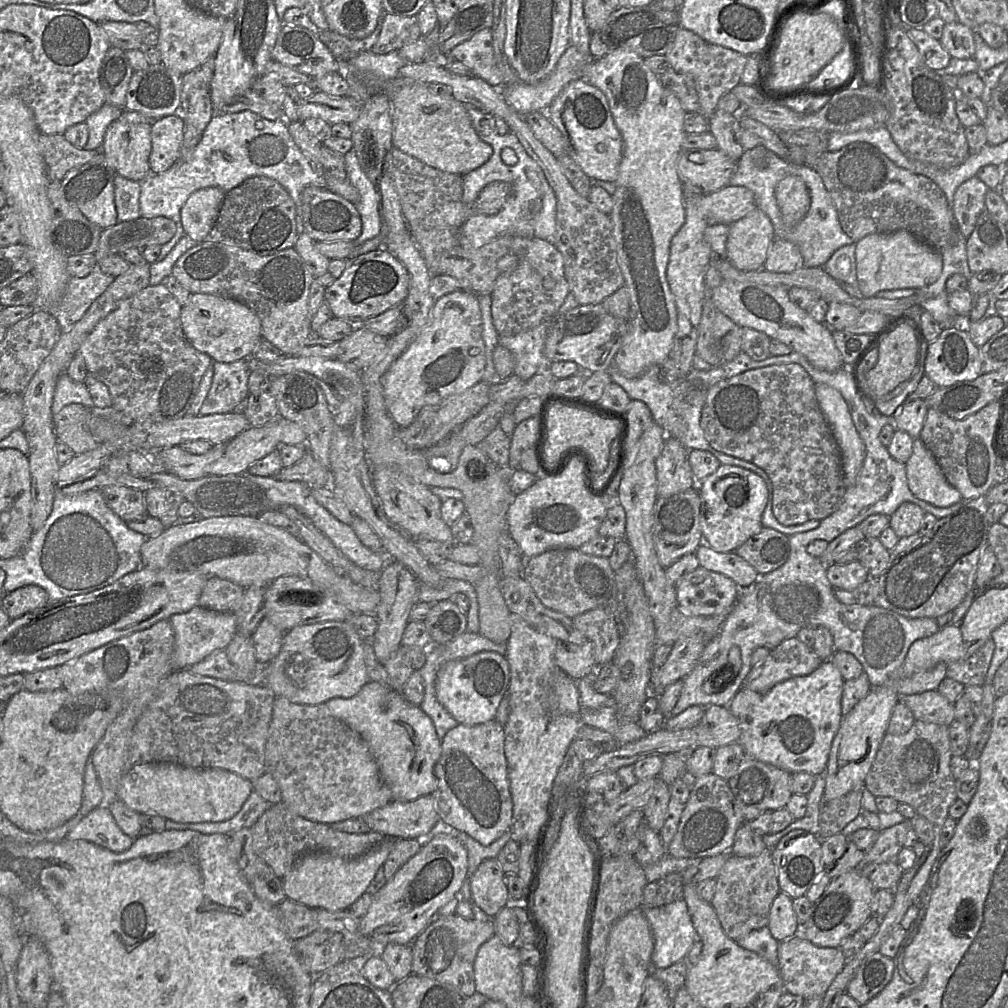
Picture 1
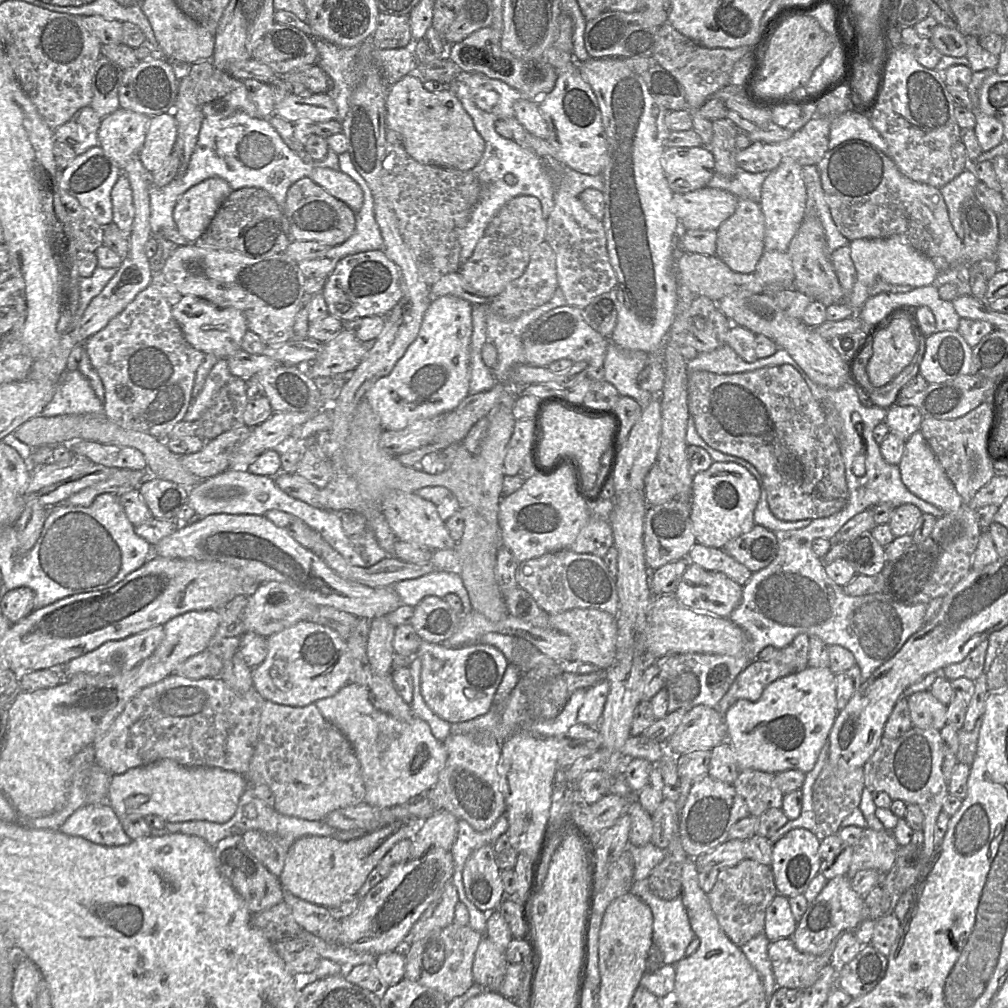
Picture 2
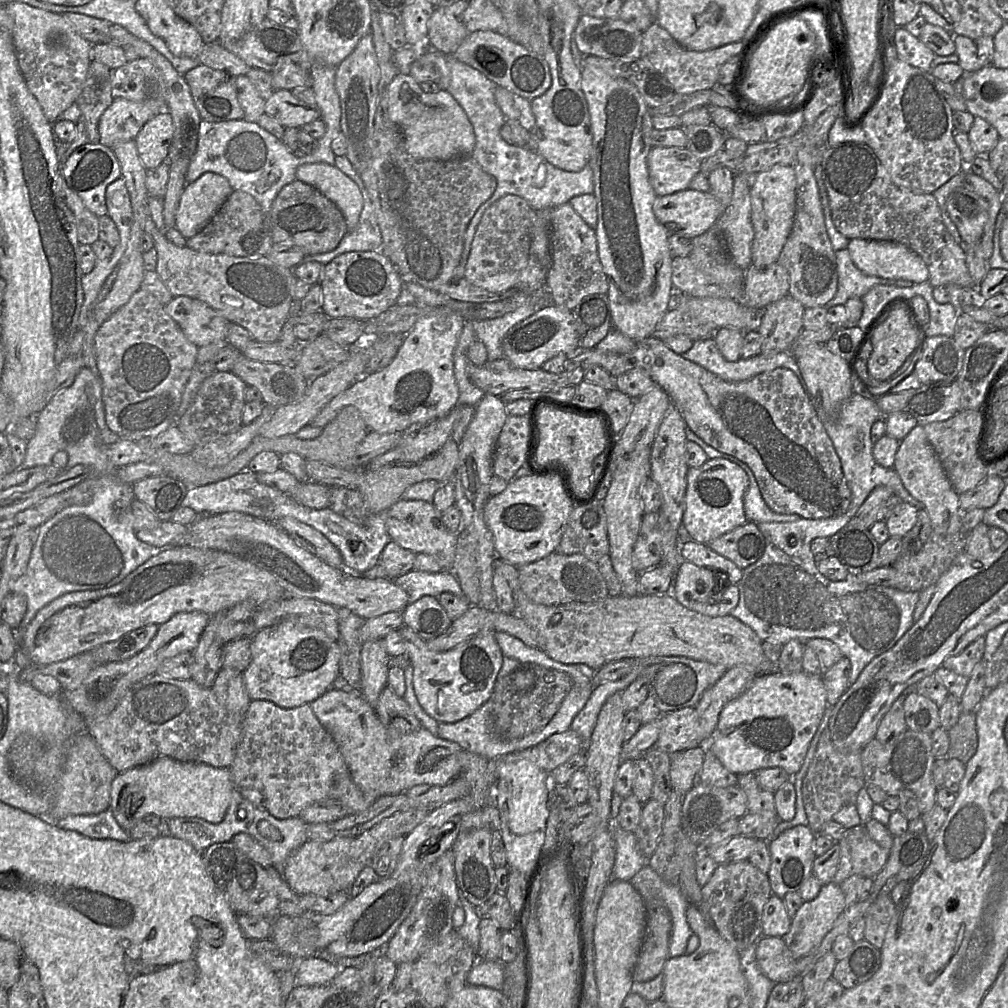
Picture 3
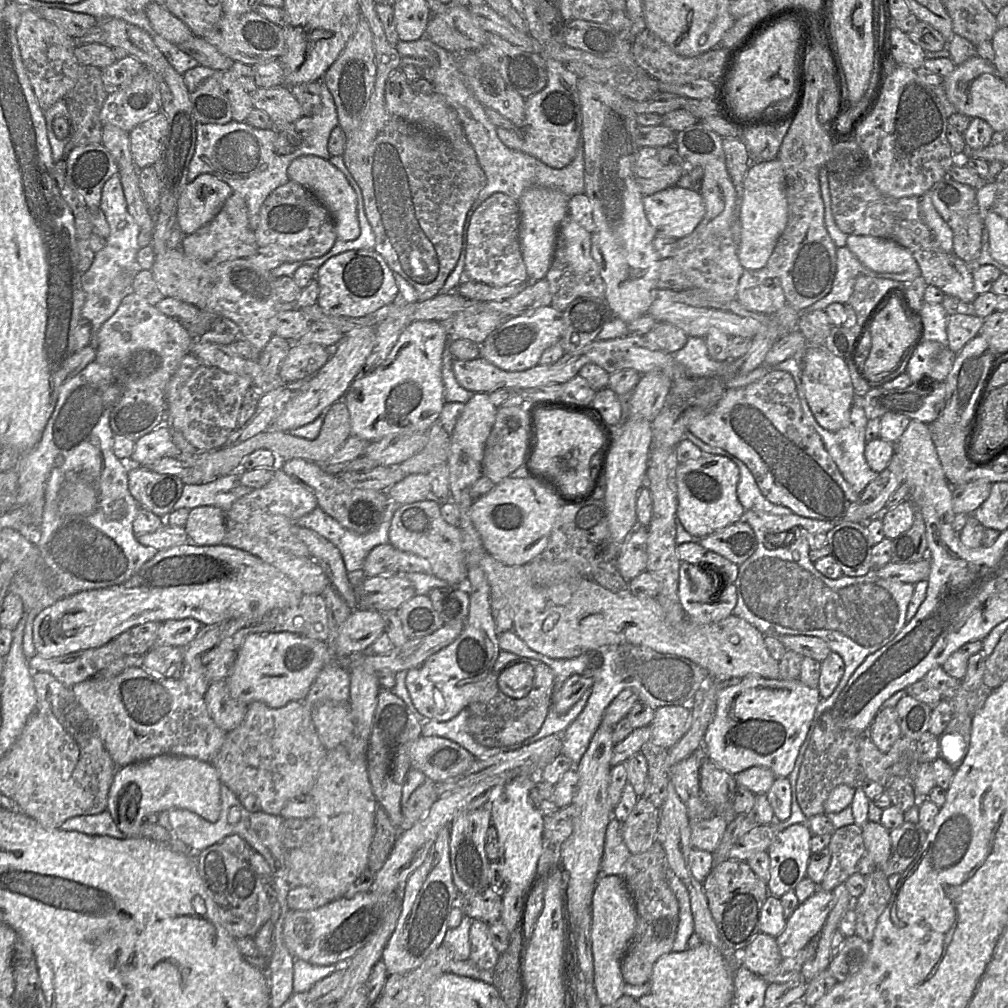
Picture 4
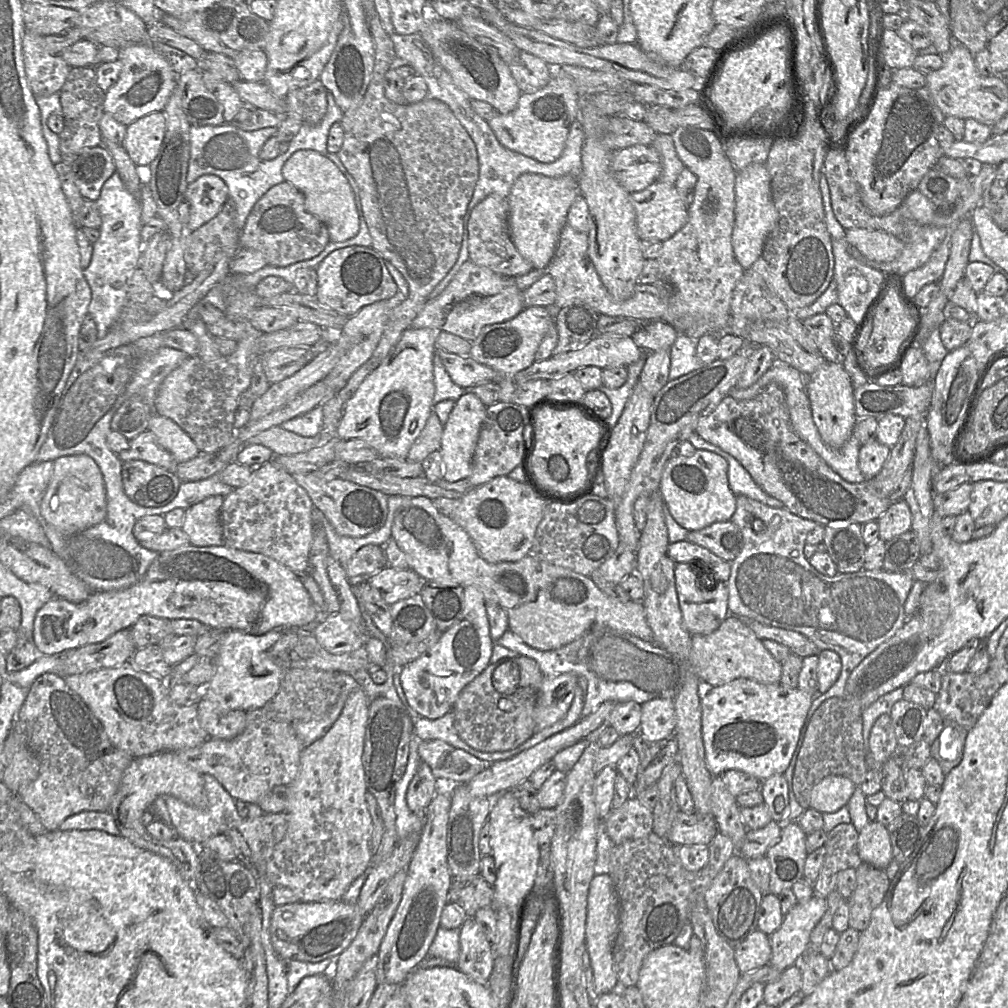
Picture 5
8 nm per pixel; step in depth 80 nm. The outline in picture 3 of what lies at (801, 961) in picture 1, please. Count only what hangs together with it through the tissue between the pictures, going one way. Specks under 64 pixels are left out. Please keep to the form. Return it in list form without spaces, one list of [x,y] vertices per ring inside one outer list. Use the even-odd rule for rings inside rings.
[[[761,936],[756,942],[756,959],[762,973],[773,983],[786,983],[797,975],[796,961],[783,938]]]

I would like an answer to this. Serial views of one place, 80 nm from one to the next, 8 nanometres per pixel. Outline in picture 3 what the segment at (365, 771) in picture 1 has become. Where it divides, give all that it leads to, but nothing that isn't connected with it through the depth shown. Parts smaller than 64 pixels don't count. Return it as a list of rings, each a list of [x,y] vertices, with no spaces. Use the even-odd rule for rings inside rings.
[[[251,700],[243,717],[242,734],[234,760],[227,767],[236,789],[252,788],[266,797],[266,810],[278,819],[297,817],[307,806],[327,799],[336,778],[348,772],[336,743],[320,724],[309,704],[282,708],[268,700]]]

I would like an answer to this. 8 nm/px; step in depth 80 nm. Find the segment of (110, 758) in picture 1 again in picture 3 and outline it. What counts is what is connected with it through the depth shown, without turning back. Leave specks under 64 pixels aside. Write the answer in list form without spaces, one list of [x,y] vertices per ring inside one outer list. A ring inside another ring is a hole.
[[[157,624],[140,627],[115,641],[102,644],[90,652],[99,665],[127,660],[145,649],[156,636],[158,629]]]

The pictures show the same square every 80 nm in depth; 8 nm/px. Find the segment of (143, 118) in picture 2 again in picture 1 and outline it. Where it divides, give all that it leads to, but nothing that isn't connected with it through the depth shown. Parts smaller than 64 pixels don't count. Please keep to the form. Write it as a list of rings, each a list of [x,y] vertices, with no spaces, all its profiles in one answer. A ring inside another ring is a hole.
[[[116,120],[104,135],[101,152],[118,175],[142,181],[151,174],[151,125]]]

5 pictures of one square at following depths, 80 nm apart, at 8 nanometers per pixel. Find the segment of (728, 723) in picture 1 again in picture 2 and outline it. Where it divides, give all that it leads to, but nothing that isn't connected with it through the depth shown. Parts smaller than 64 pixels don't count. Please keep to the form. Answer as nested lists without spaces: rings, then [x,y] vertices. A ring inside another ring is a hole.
[[[697,705],[686,711],[676,731],[661,744],[665,744],[671,753],[683,754],[712,749],[727,740],[723,713],[715,707]]]

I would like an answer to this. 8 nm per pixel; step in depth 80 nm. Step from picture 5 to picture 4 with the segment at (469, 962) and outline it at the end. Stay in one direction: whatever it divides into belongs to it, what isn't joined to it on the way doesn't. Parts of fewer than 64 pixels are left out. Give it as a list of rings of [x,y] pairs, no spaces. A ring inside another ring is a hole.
[[[473,919],[469,939],[469,960],[481,969],[493,970],[500,953],[492,944],[489,925],[483,921]]]

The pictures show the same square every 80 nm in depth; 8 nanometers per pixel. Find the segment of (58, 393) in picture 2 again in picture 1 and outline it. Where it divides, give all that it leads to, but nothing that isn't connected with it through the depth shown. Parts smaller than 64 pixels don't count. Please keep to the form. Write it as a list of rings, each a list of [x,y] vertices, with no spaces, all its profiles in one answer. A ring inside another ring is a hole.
[[[64,372],[60,375],[54,391],[51,405],[53,415],[69,404],[81,404],[88,408],[94,408],[93,399],[86,385],[82,382],[74,381]]]

